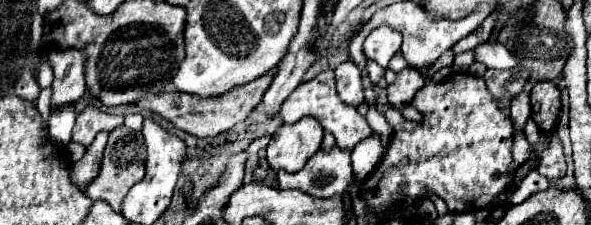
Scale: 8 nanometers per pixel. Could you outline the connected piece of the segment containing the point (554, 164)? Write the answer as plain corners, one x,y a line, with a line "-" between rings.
535,147
539,157
537,171
547,179
561,179
565,175
565,157
561,147

